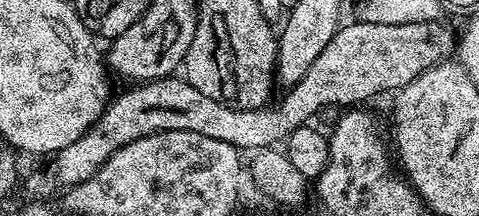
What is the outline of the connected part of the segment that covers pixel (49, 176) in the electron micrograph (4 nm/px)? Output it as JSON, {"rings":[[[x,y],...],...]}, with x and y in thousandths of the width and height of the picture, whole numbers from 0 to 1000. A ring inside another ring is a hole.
{"rings":[[[737,93],[735,106],[712,116],[701,157],[672,222],[664,278],[647,296],[647,319],[639,329],[639,352],[620,398],[608,403],[601,435],[578,491],[566,486],[562,500],[541,509],[491,509],[455,463],[438,463],[438,444],[422,444],[413,407],[405,407],[382,356],[353,352],[349,361],[324,361],[317,380],[278,394],[276,417],[261,435],[240,440],[238,463],[228,468],[223,500],[209,532],[207,556],[184,588],[182,611],[154,667],[129,685],[119,713],[106,718],[102,769],[92,769],[86,787],[75,787],[58,829],[46,843],[46,875],[67,926],[102,926],[123,889],[140,889],[150,866],[171,852],[184,824],[230,741],[230,722],[246,685],[288,648],[296,630],[328,620],[340,602],[386,602],[388,611],[413,611],[422,630],[438,630],[447,648],[463,648],[472,667],[491,676],[503,704],[532,704],[553,685],[568,685],[582,648],[599,644],[603,620],[628,597],[637,579],[641,546],[651,546],[674,491],[710,491],[708,500],[735,500],[745,481],[760,481],[766,454],[785,454],[791,435],[816,440],[833,426],[856,370],[864,370],[881,333],[889,333],[900,306],[912,306],[916,287],[937,282],[954,245],[956,176],[927,93],[904,93],[900,102],[858,102],[856,111],[772,111]]]}

